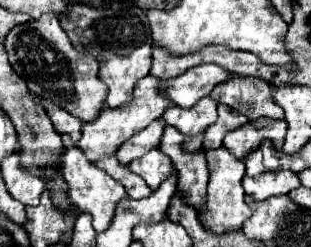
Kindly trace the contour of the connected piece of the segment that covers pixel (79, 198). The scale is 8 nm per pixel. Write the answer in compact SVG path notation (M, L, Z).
M66 133L62 135L62 141L64 141L64 149L62 149L62 153L58 157L58 163L54 167L44 169L44 171L58 171L62 175L66 187L68 187L66 193L68 193L68 199L72 201L72 205L76 205L84 213L90 213L94 217L94 229L96 231L104 231L104 229L108 229L108 225L110 225L110 221L114 217L116 203L122 197L126 197L126 191L104 169L98 169L94 163L90 163L84 157L82 149L80 147L74 147L74 143L70 141L70 137Z

